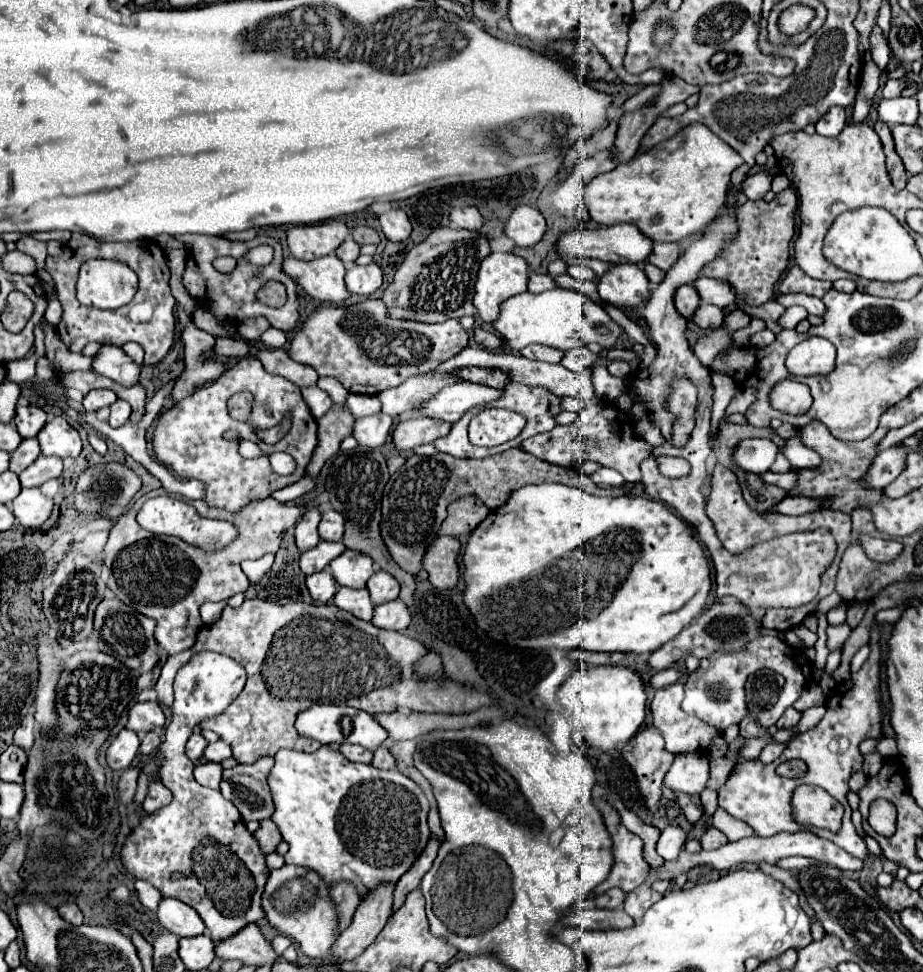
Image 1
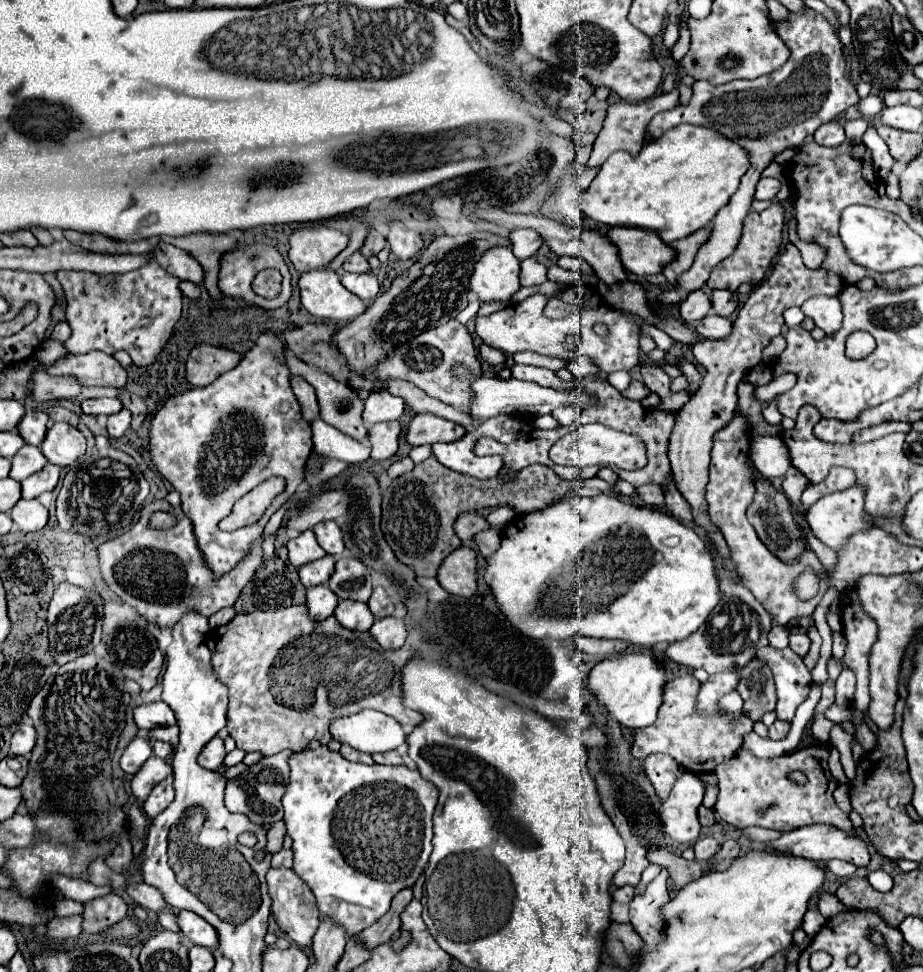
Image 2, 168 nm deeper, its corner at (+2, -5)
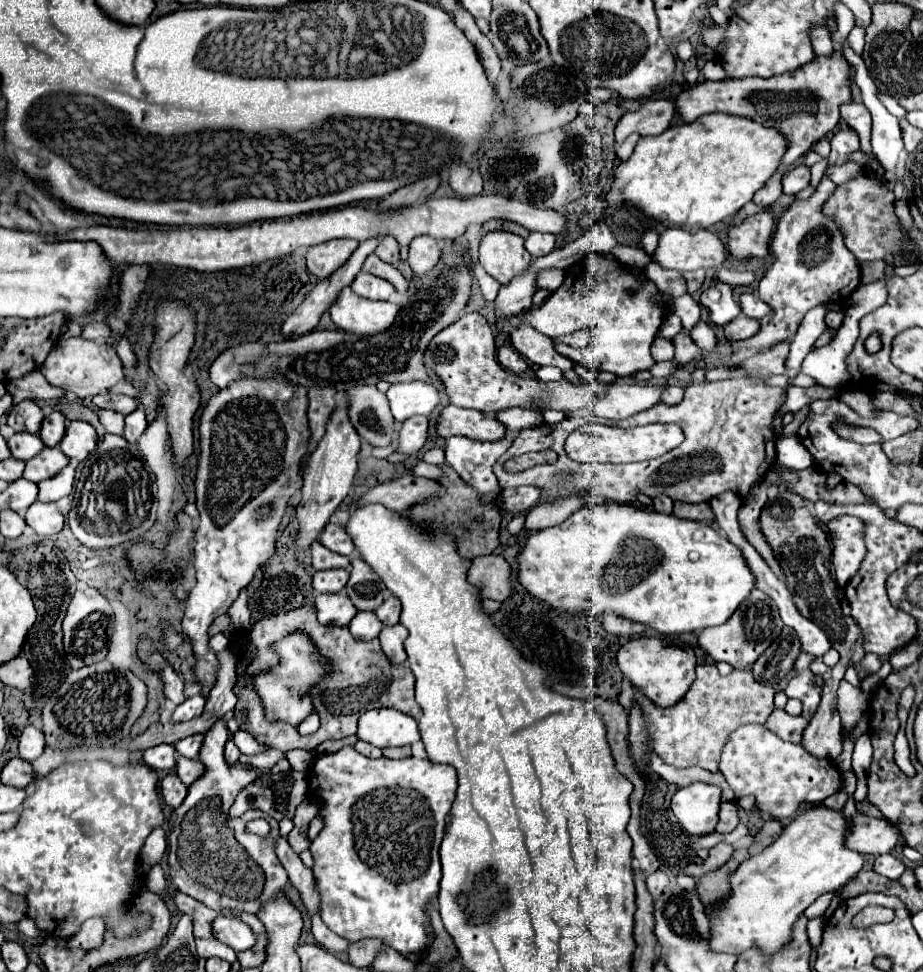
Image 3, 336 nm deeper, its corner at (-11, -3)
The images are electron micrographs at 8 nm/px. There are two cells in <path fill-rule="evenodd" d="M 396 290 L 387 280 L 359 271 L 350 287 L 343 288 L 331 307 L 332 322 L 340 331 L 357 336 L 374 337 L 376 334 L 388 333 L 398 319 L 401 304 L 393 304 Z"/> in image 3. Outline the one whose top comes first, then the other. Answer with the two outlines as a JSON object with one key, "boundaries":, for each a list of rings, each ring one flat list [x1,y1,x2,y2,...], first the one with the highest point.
{"boundaries":[[[359,271,350,288,357,296,371,301,390,301,394,298,391,294,393,296,396,294,394,286,387,280,382,280,364,271]],[[346,287,332,304,332,322,340,331,357,336,374,337,388,333,394,327,401,307,394,302,367,300]]]}

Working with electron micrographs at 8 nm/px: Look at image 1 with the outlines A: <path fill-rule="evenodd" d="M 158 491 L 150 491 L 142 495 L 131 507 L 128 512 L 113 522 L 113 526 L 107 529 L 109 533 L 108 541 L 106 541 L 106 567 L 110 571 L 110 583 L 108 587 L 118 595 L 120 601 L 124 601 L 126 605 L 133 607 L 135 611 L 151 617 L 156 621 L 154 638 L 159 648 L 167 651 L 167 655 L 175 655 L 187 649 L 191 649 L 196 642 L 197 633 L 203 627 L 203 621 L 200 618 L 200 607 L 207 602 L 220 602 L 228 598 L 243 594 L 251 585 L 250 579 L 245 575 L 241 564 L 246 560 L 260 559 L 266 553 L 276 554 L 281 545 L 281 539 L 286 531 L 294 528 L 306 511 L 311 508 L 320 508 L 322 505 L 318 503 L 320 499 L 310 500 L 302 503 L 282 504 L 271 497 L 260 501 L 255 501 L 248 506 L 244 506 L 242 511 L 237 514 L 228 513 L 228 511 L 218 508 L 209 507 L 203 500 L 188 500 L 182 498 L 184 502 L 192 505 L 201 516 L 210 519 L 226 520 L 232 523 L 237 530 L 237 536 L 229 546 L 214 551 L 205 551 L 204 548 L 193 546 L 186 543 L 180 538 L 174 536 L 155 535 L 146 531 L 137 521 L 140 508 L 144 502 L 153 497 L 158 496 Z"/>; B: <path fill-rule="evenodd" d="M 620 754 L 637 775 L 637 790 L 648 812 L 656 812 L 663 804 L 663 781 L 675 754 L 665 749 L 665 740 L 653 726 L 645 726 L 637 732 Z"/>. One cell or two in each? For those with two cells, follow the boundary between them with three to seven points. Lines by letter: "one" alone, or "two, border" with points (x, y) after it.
A: one
B: one

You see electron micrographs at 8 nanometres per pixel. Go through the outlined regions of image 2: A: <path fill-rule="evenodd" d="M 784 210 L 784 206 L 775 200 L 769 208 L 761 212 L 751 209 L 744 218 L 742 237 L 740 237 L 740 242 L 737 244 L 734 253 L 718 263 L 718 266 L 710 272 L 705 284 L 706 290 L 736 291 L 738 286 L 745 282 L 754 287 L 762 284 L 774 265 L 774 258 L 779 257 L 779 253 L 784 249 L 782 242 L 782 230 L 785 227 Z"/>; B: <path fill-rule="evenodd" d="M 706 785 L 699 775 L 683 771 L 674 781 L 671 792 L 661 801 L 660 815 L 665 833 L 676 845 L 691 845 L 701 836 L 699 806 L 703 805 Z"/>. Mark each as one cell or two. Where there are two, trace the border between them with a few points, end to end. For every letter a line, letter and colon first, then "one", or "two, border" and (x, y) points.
A: one
B: one

